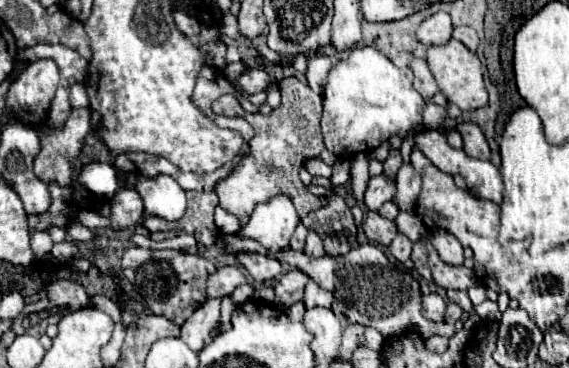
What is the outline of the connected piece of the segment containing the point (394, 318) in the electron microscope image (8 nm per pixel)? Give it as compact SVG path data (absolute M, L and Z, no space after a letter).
M372 243L360 245L346 253L344 257L320 257L312 259L310 255L304 255L300 251L284 249L276 253L278 261L284 261L300 271L304 271L308 277L312 277L320 287L328 289L334 293L334 299L340 307L340 311L348 317L350 323L360 323L366 327L374 327L380 331L384 337L390 335L400 335L404 331L418 331L424 339L432 335L442 335L442 337L452 337L454 335L454 325L446 327L446 323L432 323L420 315L420 285L412 275L402 273L396 265L392 265L386 255Z

